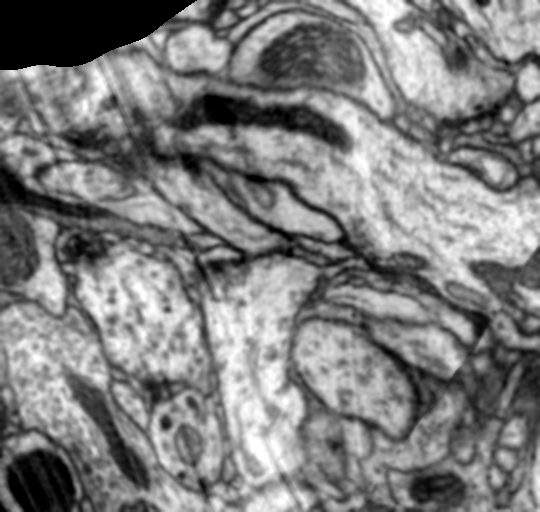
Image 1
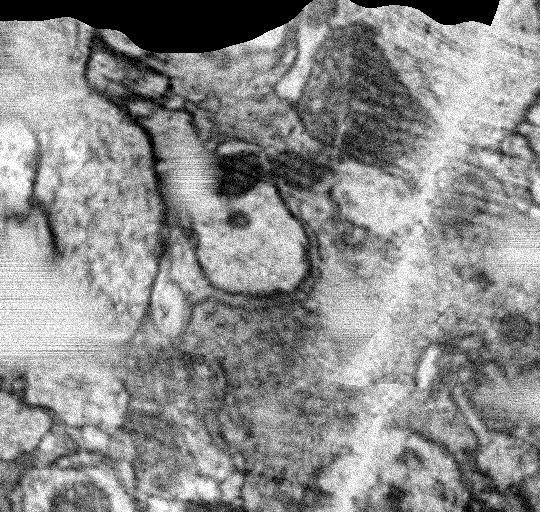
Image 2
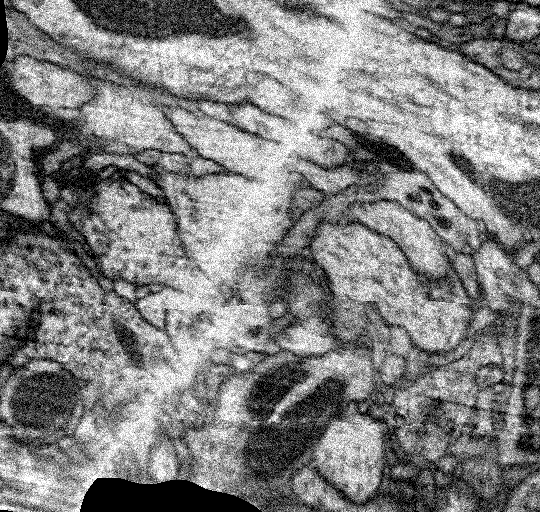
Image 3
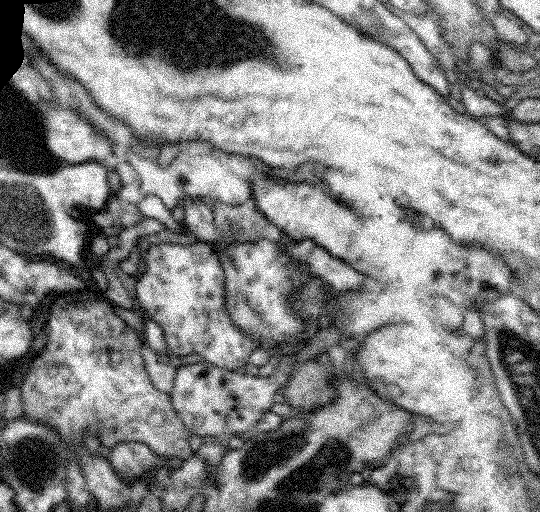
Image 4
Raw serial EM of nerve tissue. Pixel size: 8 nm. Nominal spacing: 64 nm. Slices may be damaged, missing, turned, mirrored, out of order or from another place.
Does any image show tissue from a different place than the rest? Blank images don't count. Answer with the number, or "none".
2

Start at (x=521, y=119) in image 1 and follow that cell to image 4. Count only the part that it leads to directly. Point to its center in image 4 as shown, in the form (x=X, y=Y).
(x=536, y=110)

